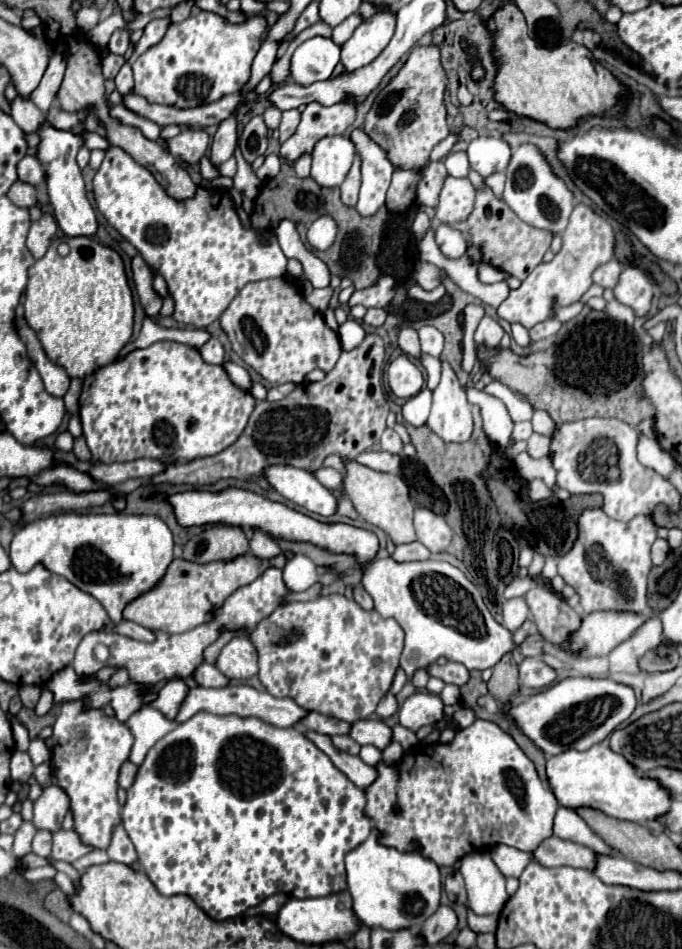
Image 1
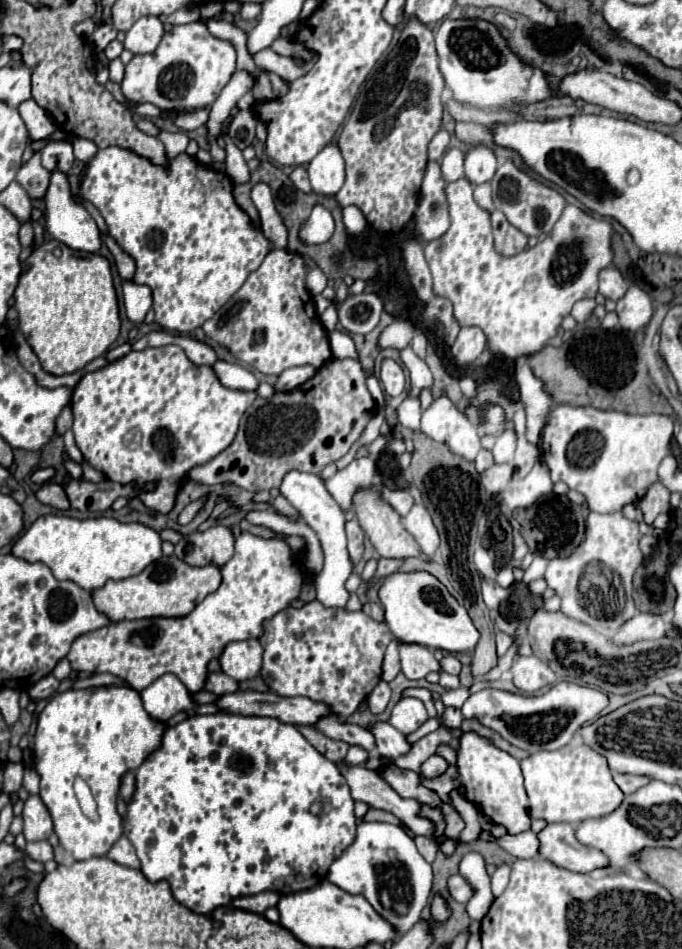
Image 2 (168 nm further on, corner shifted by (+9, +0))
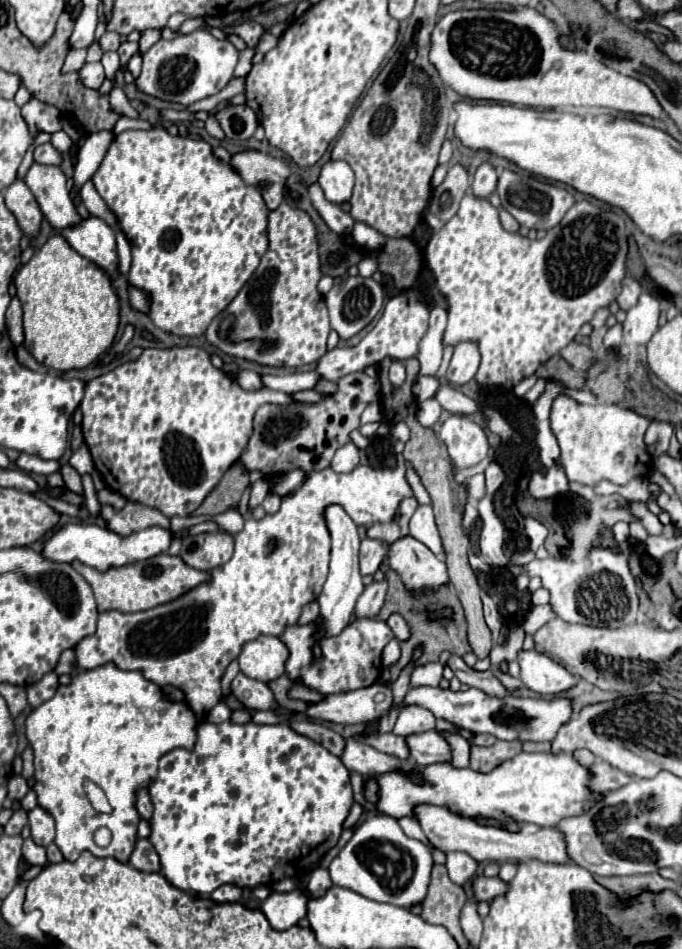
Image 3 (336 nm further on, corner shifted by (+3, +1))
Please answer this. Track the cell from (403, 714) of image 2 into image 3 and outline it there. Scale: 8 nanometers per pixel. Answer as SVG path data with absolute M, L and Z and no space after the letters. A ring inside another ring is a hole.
M405 706L399 712L393 734L411 736L411 734L427 732L427 730L435 730L435 716L421 706Z

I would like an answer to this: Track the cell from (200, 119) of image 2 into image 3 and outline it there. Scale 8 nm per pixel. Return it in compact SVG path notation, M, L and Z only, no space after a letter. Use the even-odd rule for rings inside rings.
M245 48L243 52L241 52L241 56L239 56L239 64L237 64L237 68L235 68L235 76L243 76L243 74L247 74L249 70L251 70L251 58L253 58L253 54L255 54L255 50L251 50L251 48Z

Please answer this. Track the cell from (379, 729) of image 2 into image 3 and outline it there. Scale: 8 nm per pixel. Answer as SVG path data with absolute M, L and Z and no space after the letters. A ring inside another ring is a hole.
M429 730L423 734L407 736L407 744L411 748L411 758L423 768L433 762L451 760L451 746L439 730Z

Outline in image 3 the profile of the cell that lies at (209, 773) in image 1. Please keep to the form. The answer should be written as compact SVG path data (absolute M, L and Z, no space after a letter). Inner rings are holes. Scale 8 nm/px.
M229 720L223 724L211 724L201 722L197 728L197 744L195 750L171 750L161 758L161 768L157 780L149 786L151 802L155 806L153 820L151 820L151 844L155 846L157 854L161 856L161 874L167 876L167 880L185 892L199 892L199 894L211 894L221 884L237 884L241 888L255 888L255 886L267 886L271 880L281 880L283 872L285 878L301 878L307 870L313 870L319 866L319 860L327 854L329 848L333 848L343 832L341 824L349 814L349 808L353 804L353 790L349 782L349 770L341 764L337 756L333 756L329 750L321 748L321 744L309 740L307 736L301 736L289 728L289 724L275 724L275 726L259 726L259 724L231 724Z

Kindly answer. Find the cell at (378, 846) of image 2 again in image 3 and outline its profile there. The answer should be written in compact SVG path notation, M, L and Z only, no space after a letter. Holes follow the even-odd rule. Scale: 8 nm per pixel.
M367 816L355 830L345 848L331 860L329 874L335 886L349 888L365 898L409 908L423 902L431 878L433 856L431 848L419 840L405 836L401 826L391 816Z

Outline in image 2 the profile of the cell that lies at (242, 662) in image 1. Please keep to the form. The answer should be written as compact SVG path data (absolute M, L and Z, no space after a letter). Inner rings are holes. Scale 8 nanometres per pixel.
M259 639L231 641L225 645L223 653L219 655L221 671L233 677L235 681L251 679L261 669L261 655L263 655L263 647Z

